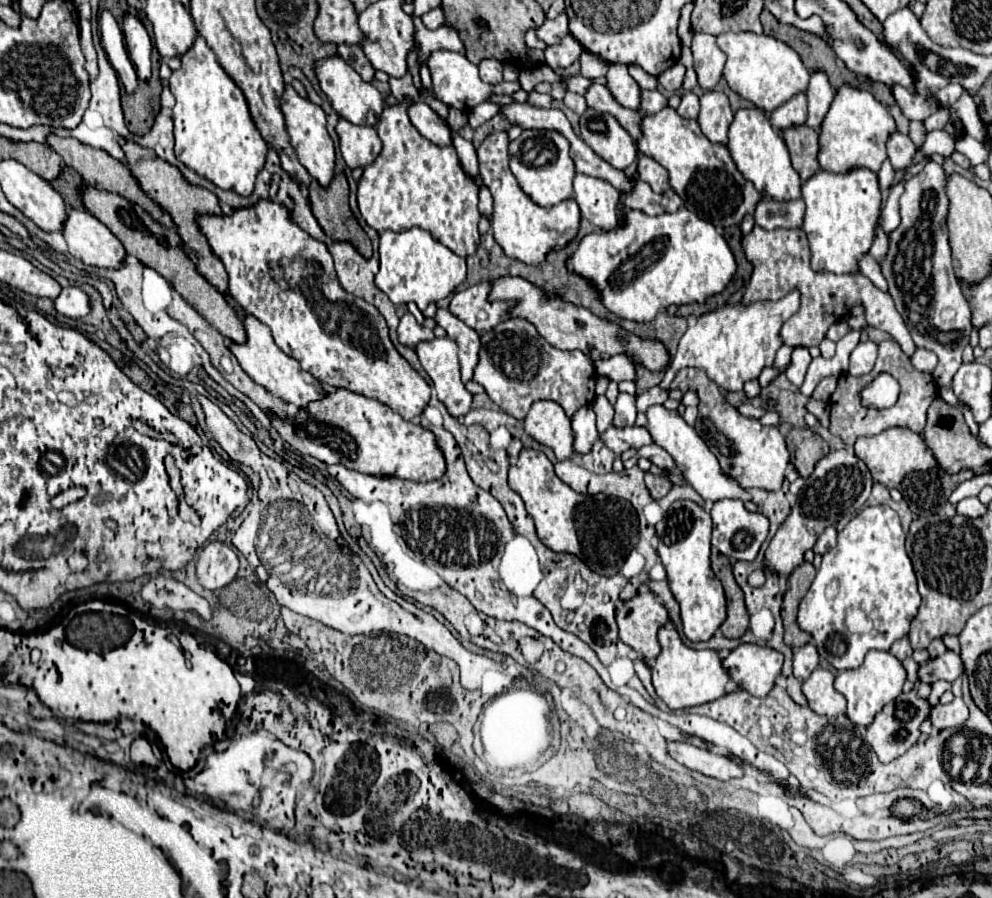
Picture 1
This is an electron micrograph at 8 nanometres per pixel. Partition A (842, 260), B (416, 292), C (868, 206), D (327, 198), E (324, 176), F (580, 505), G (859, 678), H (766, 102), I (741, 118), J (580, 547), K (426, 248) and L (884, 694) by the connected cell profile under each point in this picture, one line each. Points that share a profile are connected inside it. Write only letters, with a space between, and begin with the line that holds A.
A C
B K
D
E
F J
G L
H
I

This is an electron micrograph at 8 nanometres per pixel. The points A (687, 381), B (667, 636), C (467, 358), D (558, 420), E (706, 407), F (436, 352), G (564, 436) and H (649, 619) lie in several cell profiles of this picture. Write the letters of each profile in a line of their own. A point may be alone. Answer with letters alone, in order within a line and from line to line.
A E
B
C
D G
F
H

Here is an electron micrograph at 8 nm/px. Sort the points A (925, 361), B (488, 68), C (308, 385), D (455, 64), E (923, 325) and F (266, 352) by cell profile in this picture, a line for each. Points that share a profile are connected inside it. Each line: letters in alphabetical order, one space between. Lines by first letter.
A
B
C F
D
E

